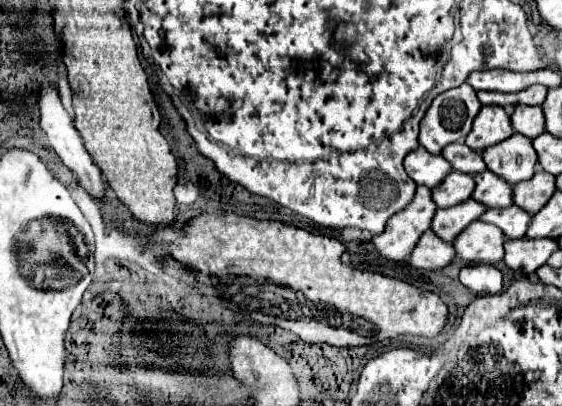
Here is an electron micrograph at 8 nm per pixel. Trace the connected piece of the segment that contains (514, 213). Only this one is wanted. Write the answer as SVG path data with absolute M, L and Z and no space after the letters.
M513 205L507 209L487 209L481 221L497 225L509 239L521 239L525 237L525 231L531 223L531 213Z

